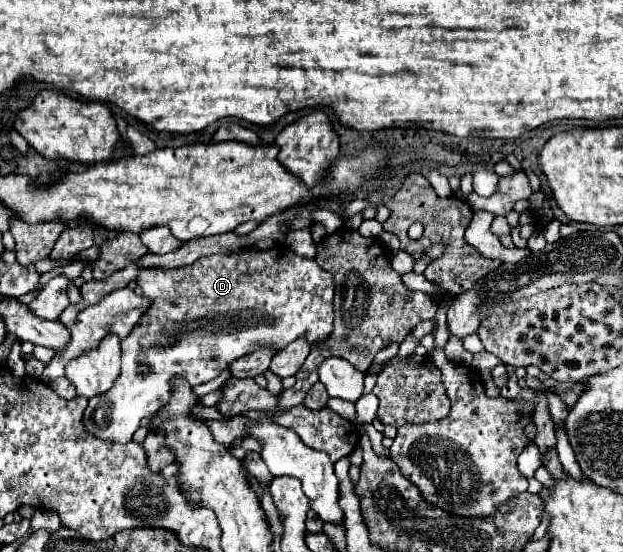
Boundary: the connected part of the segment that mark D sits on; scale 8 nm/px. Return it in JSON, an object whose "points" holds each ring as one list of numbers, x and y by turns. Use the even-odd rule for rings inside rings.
{"points":[[272,246,270,250,242,250,242,252,234,252,234,254,214,254,214,256,206,256,206,258,198,258,194,264,190,266,180,266,180,268,138,268,138,278,136,278,138,286,142,288,144,296,150,300,150,308,146,310,144,318,134,326,134,330,130,332,128,338,122,340,122,372,118,376,118,382,114,382,114,388,108,390,106,394,98,396,98,398,90,398,86,410,84,410,84,428,86,432,90,432,92,436,100,438,100,440,110,440,110,442,118,442,118,444,128,444,132,440,132,434,138,430,140,420,146,418,148,414,156,412,166,398,170,398,170,378,174,374,186,378,192,386,208,382,216,376,220,376,220,372,232,364,234,360,242,358,244,354,250,354,254,350,258,350,260,346,264,346,266,342,274,344,278,350,284,348,288,342,304,336,310,344,312,342,320,342,324,340,330,330,332,330,332,298,334,298,334,282,330,278,330,274,326,274,326,270,322,270,316,260,308,260,302,258,298,254,294,254,292,250,288,250,286,246]]}

